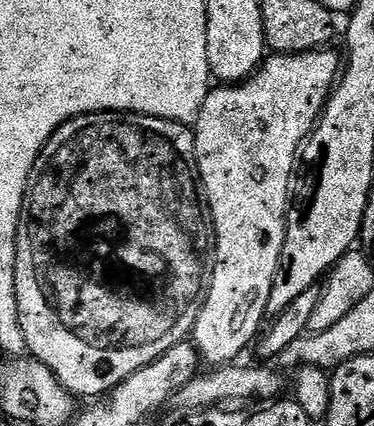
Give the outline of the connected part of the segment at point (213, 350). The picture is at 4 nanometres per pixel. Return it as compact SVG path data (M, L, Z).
M332 47L323 49L311 49L309 53L277 53L269 56L264 64L256 70L252 76L239 83L224 83L219 87L209 88L206 99L202 103L202 111L194 122L196 135L196 168L202 186L203 196L206 198L207 208L210 210L210 221L214 226L214 264L210 269L210 284L208 286L208 298L204 301L204 309L198 315L196 325L192 328L190 337L194 342L201 358L209 361L209 366L223 367L235 362L236 357L244 348L251 346L257 340L262 326L266 321L268 304L270 303L270 291L274 287L274 275L278 271L278 263L282 255L282 243L286 239L286 227L288 226L288 210L290 208L290 194L294 189L294 177L292 181L292 168L297 168L298 158L302 153L302 146L312 135L317 121L328 106L328 98L338 84L338 78L342 72L342 57L332 50Z

